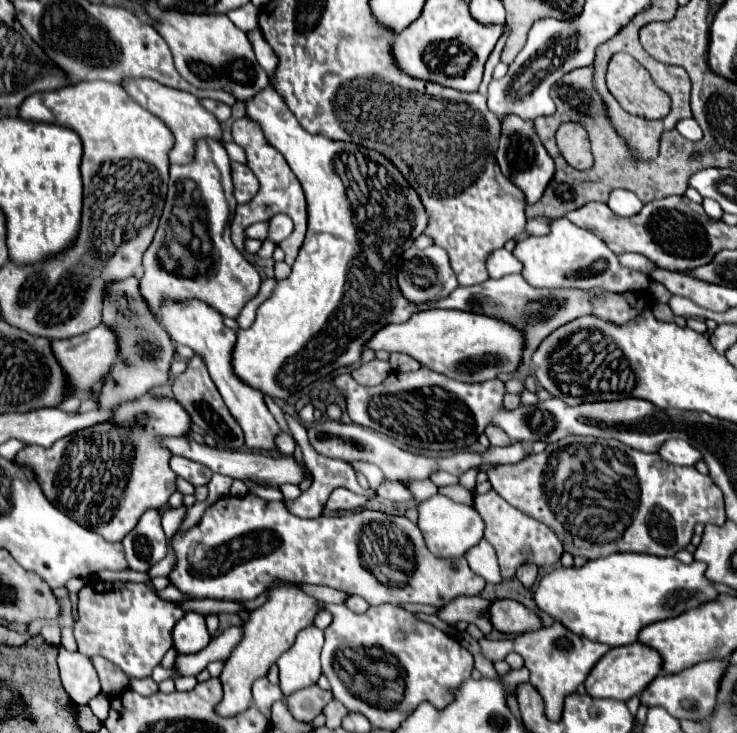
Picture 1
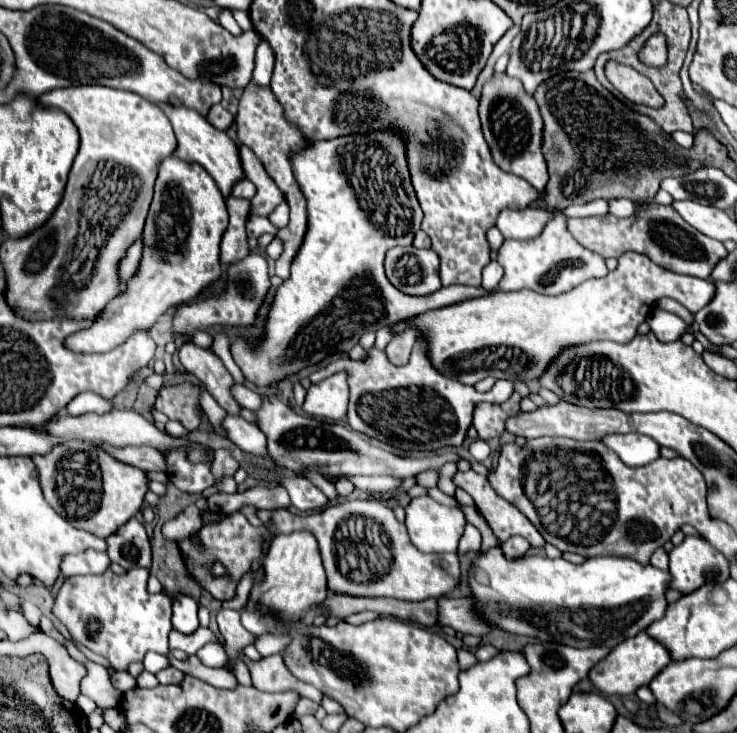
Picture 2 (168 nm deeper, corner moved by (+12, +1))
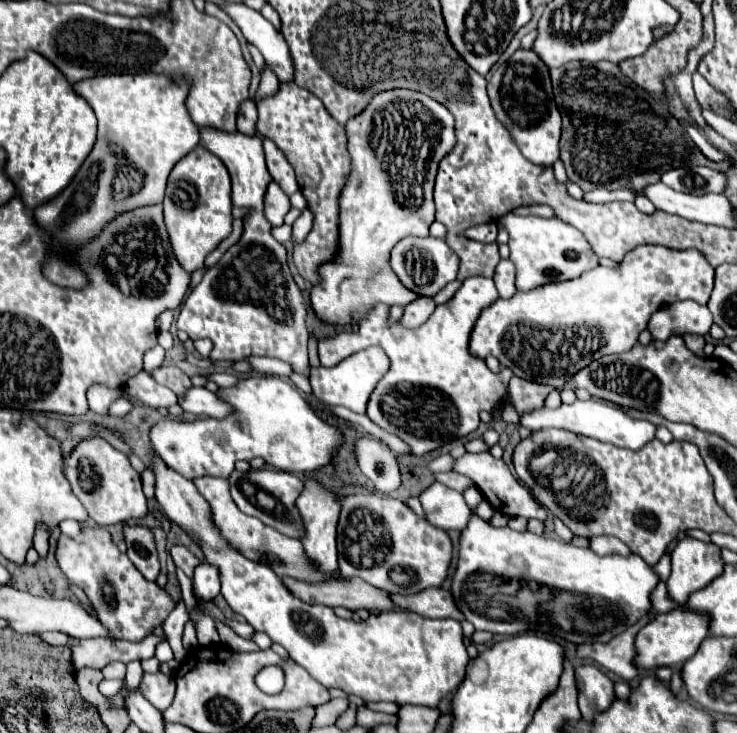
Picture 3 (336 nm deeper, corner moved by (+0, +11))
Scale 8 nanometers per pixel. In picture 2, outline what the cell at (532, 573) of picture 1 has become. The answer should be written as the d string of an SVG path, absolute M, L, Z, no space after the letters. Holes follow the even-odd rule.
M516 535L516 537L510 537L508 541L504 541L504 543L502 543L502 549L504 549L504 553L506 553L508 557L522 557L522 555L526 555L526 551L530 549L530 543L528 543L524 537Z

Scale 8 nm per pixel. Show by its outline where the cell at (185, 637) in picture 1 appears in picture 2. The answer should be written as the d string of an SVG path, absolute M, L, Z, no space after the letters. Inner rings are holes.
M180 595L174 599L174 615L172 625L176 631L190 635L198 629L198 601L190 595Z

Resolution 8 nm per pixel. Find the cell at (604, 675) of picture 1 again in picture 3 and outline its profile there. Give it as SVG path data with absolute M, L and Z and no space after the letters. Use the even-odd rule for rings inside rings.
M678 607L670 613L658 613L636 635L634 665L640 671L652 671L652 669L658 669L658 667L682 665L684 661L688 661L696 653L696 649L700 647L700 643L704 641L706 635L708 635L708 617L704 613L688 611L684 607Z

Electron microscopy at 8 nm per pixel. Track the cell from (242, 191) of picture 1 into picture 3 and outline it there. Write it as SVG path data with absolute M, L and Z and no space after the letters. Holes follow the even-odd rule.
M272 181L266 189L264 195L264 217L274 225L282 225L284 223L284 215L290 211L290 201L284 195L284 191Z

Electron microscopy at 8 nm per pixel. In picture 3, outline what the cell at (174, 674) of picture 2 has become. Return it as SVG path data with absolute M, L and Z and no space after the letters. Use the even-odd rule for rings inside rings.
M182 599L178 601L176 609L168 615L168 621L164 623L164 631L166 631L166 637L168 637L168 643L174 651L174 661L182 663L188 655L188 651L182 647L182 629L184 629L184 623L188 621L188 613L186 613L186 607L182 603Z

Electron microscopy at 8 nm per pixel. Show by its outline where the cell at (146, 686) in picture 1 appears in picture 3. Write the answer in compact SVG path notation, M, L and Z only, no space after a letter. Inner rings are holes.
M114 661L114 663L108 663L102 671L102 675L106 679L124 679L126 677L126 665L120 663L120 661Z

